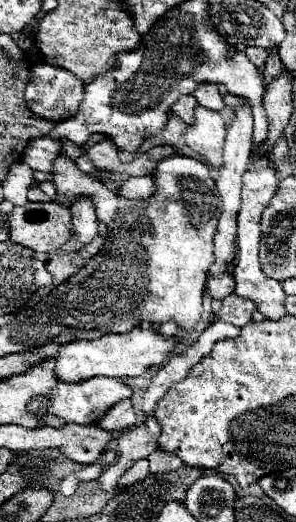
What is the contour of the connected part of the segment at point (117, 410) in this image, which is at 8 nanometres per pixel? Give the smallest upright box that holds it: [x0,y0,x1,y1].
[95,399,137,431]

